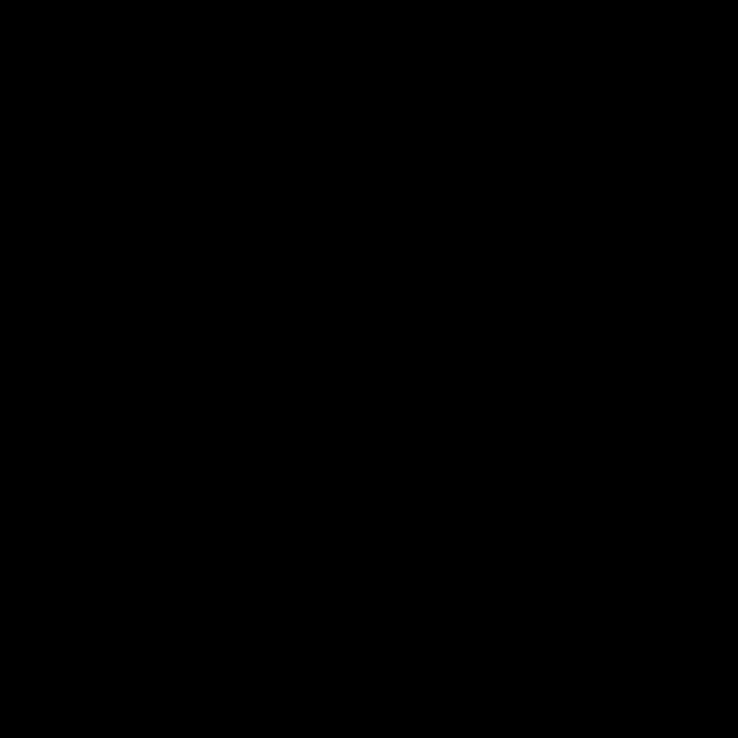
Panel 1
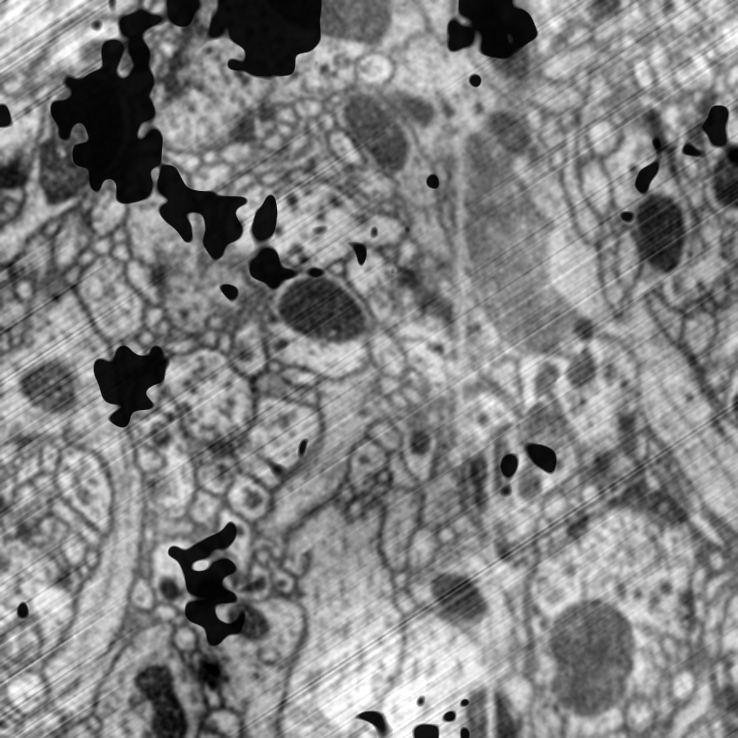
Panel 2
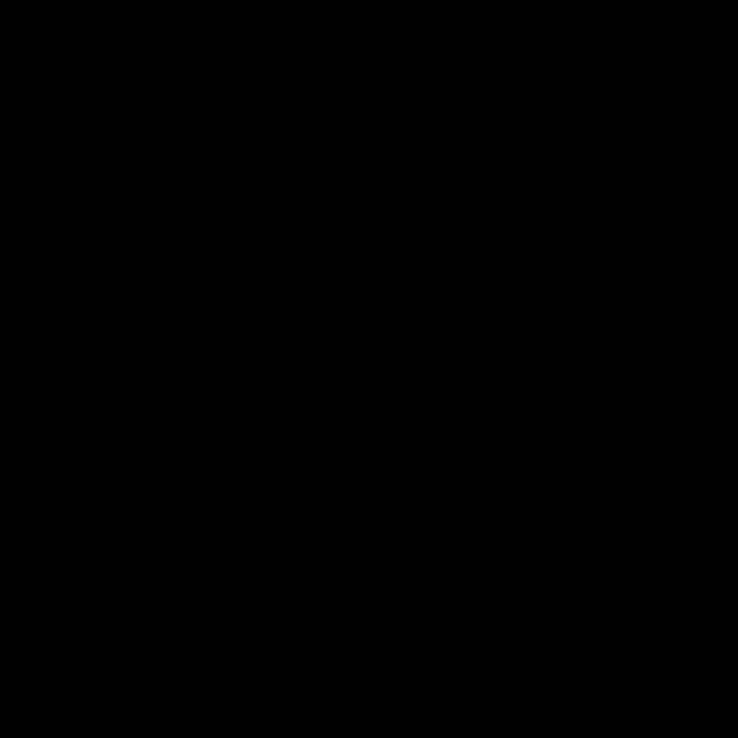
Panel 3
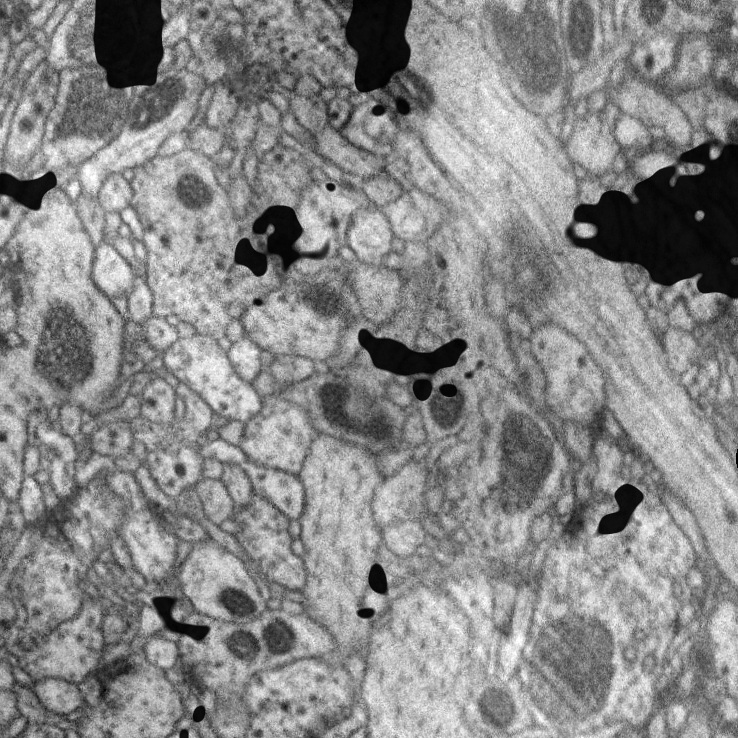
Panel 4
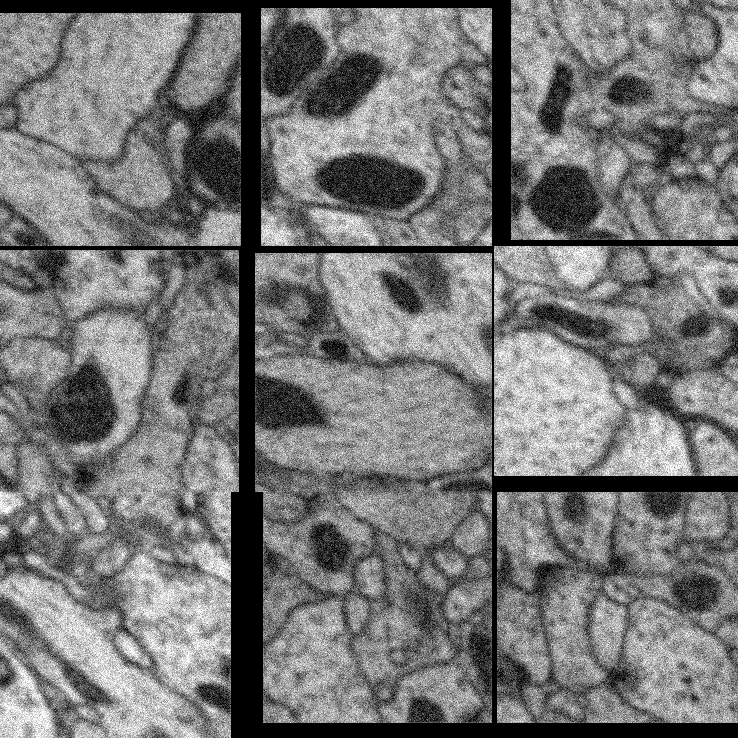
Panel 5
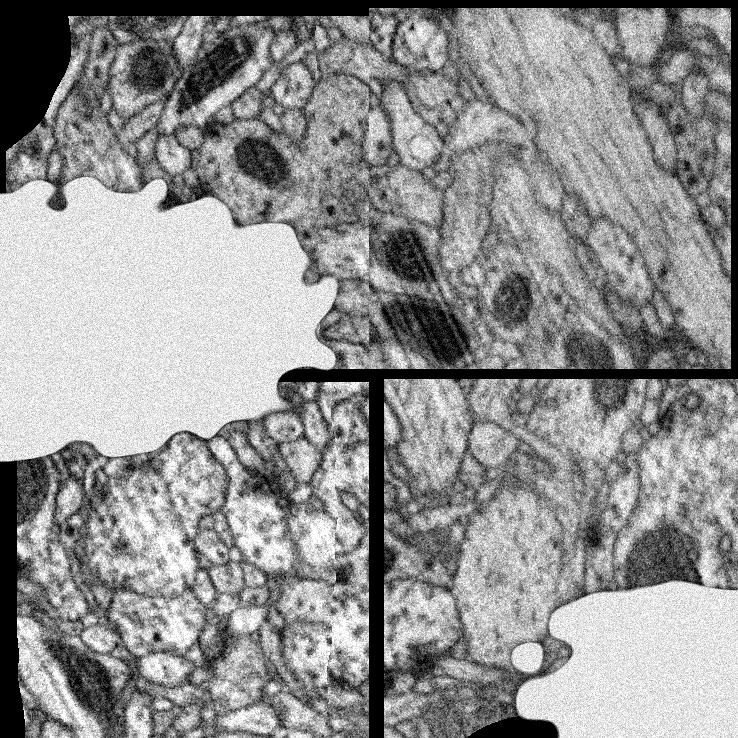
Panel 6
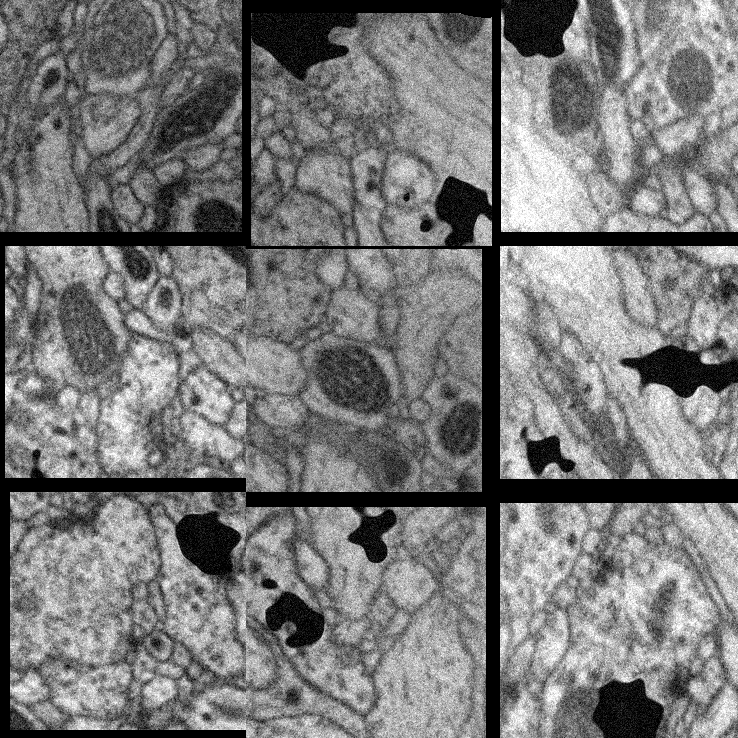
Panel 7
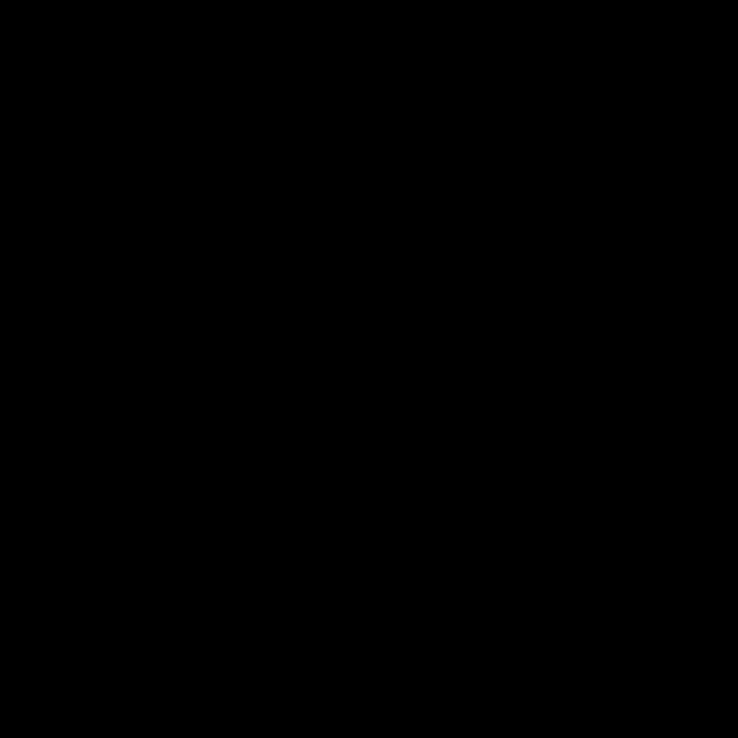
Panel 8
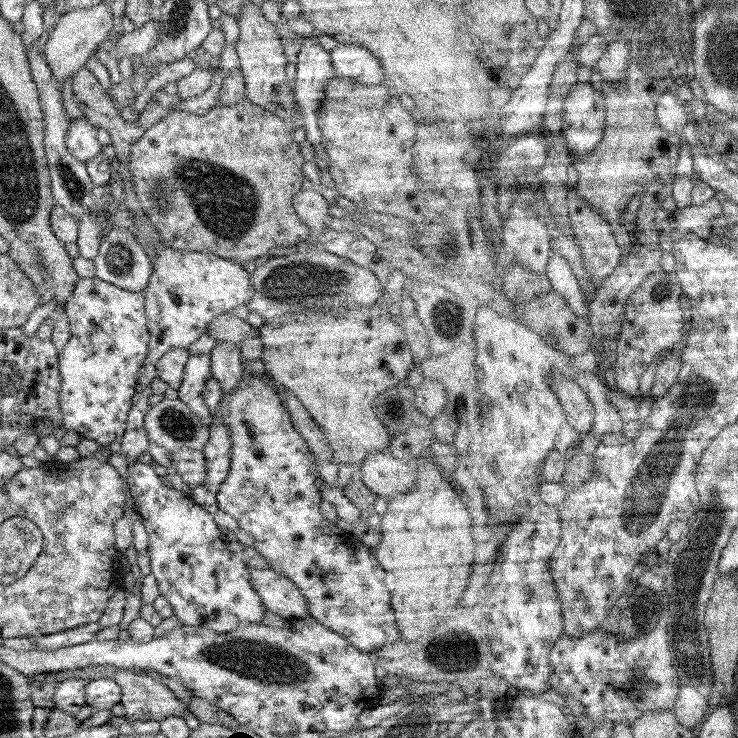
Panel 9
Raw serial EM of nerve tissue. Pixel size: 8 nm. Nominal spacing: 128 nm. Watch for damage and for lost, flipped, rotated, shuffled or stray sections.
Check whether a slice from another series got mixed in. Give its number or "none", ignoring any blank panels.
5

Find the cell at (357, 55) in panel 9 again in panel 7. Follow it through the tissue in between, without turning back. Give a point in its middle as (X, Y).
(407, 182)

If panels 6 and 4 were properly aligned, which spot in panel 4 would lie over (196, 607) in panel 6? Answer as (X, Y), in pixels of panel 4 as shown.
(100, 641)

